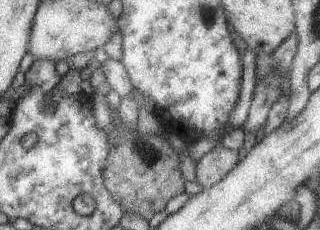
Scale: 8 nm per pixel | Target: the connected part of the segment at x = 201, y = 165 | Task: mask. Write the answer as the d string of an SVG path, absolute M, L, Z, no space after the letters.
M220 144L211 148L196 160L195 174L197 184L202 188L219 182L230 168L239 162L237 151L223 148Z

